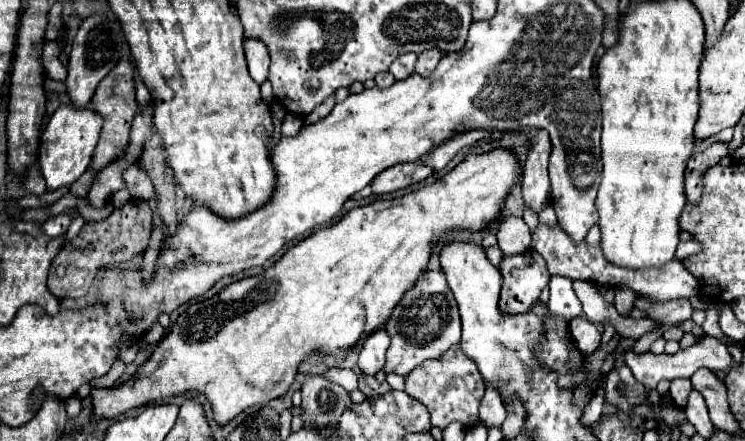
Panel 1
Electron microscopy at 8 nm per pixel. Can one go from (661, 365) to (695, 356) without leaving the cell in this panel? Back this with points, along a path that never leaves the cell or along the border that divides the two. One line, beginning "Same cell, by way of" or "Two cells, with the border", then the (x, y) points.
Same cell, by way of (678, 360)

